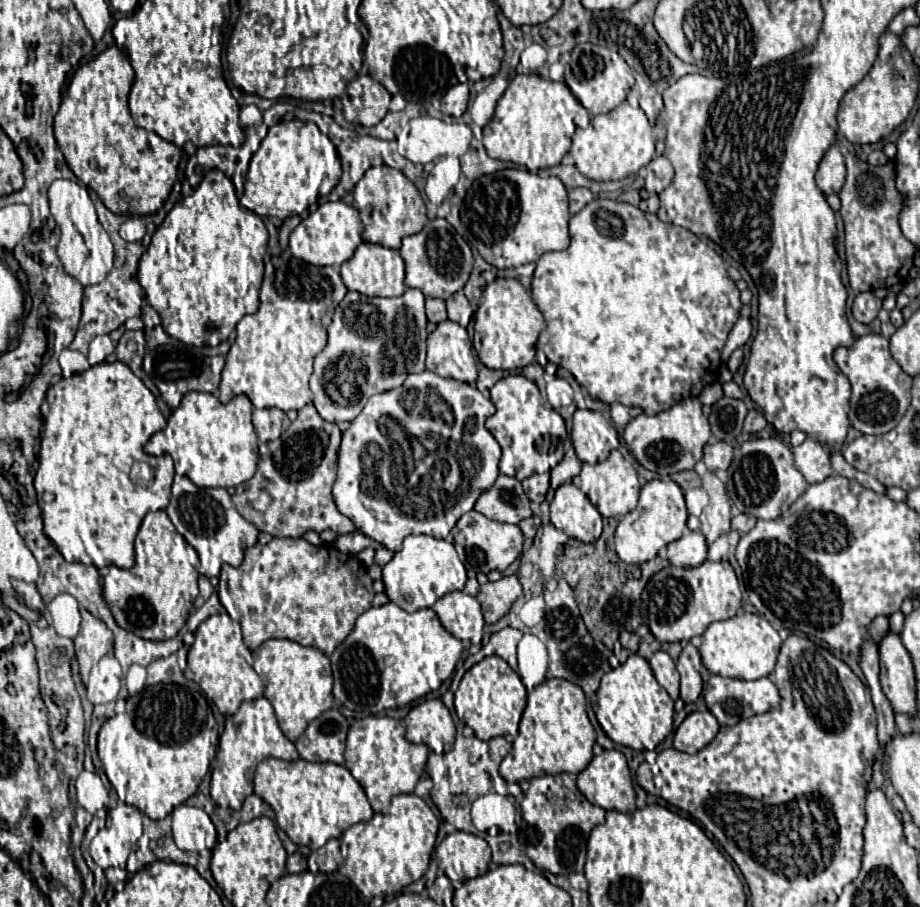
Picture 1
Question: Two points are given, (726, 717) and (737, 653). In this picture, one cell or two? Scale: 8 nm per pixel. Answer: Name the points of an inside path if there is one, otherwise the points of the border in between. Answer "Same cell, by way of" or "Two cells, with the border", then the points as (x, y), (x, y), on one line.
Two cells, with the border (709, 675), (719, 675), (729, 678), (740, 678), (741, 680), (748, 681), (758, 680), (759, 678), (764, 677), (770, 677)

